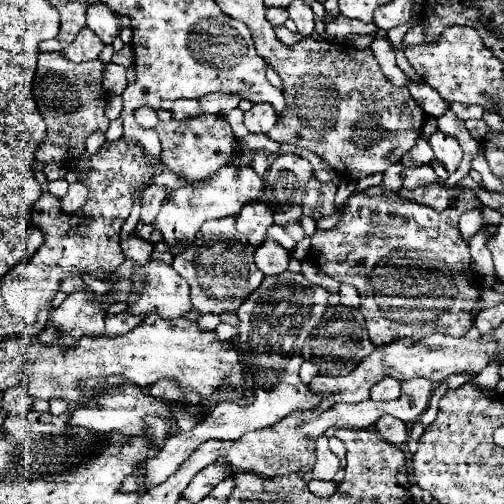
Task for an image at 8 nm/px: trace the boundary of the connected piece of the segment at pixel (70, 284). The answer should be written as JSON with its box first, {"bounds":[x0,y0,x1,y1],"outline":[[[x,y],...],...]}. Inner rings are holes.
{"bounds":[60,275,92,295],"outline":[[[68,275],[60,285],[60,291],[64,291],[66,295],[68,293],[76,293],[76,289],[88,289],[88,293],[92,293],[92,289],[82,281],[80,275]]]}

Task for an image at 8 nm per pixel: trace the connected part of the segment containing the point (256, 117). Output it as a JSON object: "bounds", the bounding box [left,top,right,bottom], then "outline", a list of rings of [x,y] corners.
{"bounds":[244,103,276,133],"outline":[[[256,103],[250,111],[244,113],[244,125],[250,133],[268,133],[276,121],[276,111],[268,103]]]}

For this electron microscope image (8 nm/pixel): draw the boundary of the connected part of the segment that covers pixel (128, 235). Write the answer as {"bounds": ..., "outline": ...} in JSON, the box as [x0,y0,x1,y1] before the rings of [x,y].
{"bounds":[120,187,154,265],"outline":[[[142,187],[138,191],[138,197],[136,197],[136,203],[132,207],[132,213],[130,217],[126,219],[124,227],[122,227],[122,237],[120,237],[120,245],[122,245],[122,251],[126,255],[126,259],[132,259],[136,261],[138,265],[144,265],[150,261],[152,257],[152,251],[154,251],[154,245],[150,245],[146,239],[138,239],[134,235],[134,225],[138,223],[140,219],[140,205],[142,205],[142,193],[144,193],[146,187]]]}

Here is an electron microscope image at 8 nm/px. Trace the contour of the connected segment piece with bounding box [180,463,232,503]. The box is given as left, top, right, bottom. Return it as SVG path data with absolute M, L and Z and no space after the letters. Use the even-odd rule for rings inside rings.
M214 463L214 465L208 465L206 469L202 469L192 481L190 485L184 489L184 493L180 493L184 499L196 503L200 499L204 499L212 487L216 487L216 483L228 479L232 475L232 467L230 465L220 465L220 463Z

